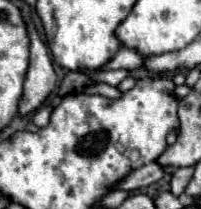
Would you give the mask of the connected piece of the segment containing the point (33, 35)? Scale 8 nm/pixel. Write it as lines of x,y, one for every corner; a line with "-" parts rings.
30,23
28,33
30,33
30,65
24,81
24,95
18,105
18,117
26,117
32,111
36,111
56,85
56,73
52,69
48,49
40,41
40,35
36,33
34,25

